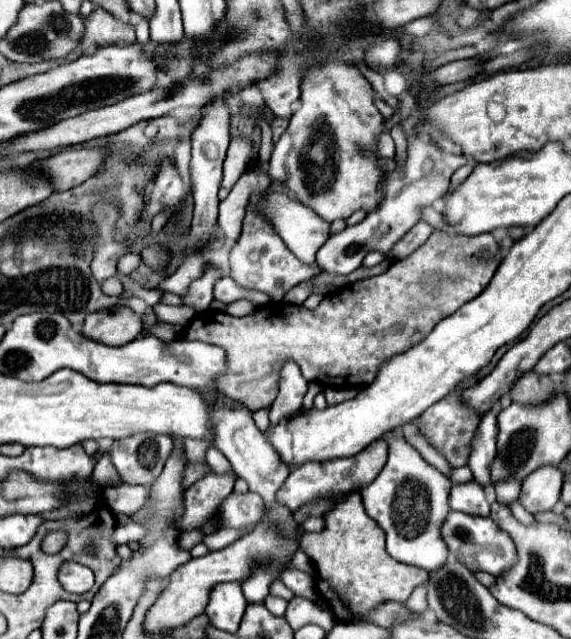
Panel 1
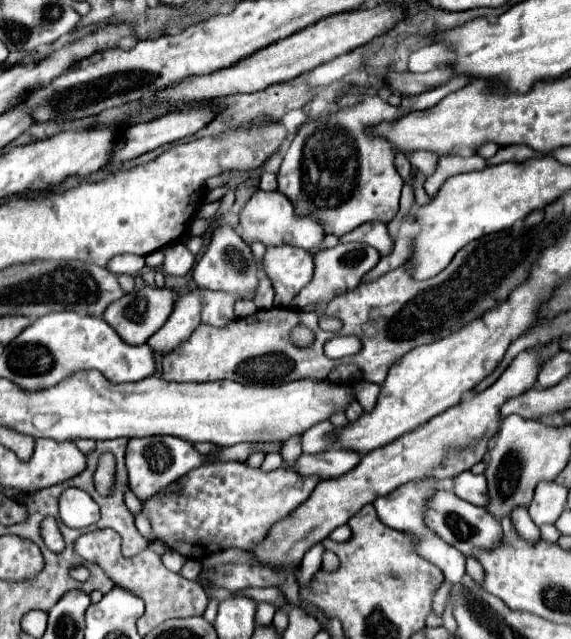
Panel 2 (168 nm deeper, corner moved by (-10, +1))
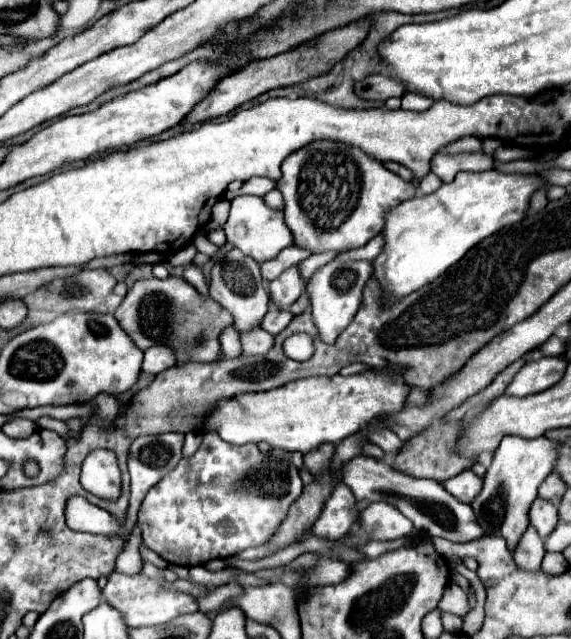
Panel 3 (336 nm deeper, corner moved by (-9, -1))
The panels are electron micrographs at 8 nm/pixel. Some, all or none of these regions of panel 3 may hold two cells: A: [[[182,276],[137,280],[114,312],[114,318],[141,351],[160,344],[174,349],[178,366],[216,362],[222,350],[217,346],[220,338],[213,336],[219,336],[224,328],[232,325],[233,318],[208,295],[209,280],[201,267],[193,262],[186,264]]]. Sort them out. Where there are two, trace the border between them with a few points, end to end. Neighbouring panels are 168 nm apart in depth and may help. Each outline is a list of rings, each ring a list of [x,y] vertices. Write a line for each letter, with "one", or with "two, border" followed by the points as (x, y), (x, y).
A: two, border (181, 277), (186, 279), (201, 294), (207, 295)

